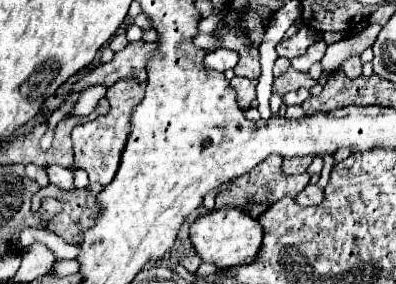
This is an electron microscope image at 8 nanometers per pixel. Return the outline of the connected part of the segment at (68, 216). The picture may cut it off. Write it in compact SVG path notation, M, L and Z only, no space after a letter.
M47 184L45 188L41 188L43 196L51 196L51 198L61 198L63 202L63 212L57 214L51 222L49 222L49 230L55 232L57 236L61 236L65 242L69 244L79 244L81 242L81 234L93 226L93 214L97 214L97 202L95 202L95 194L97 190L71 190L71 192L63 192L53 184Z

